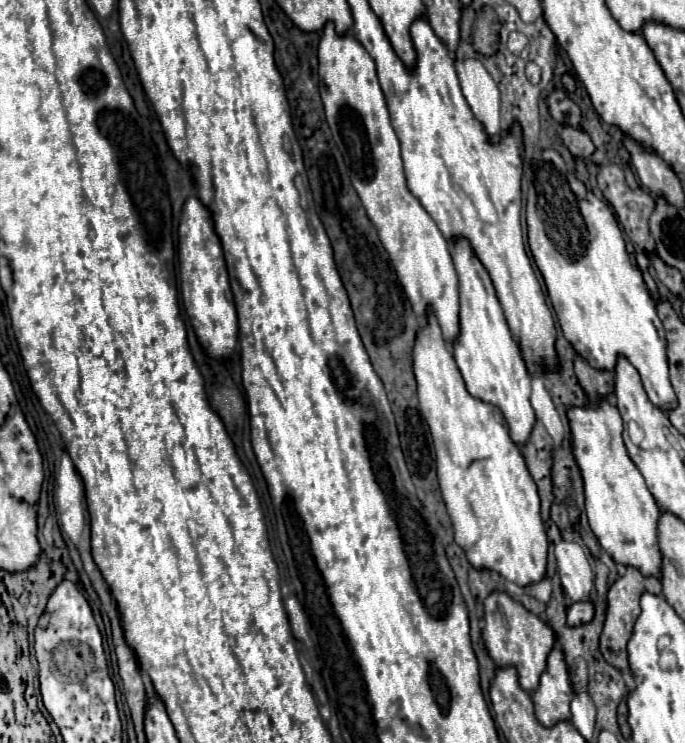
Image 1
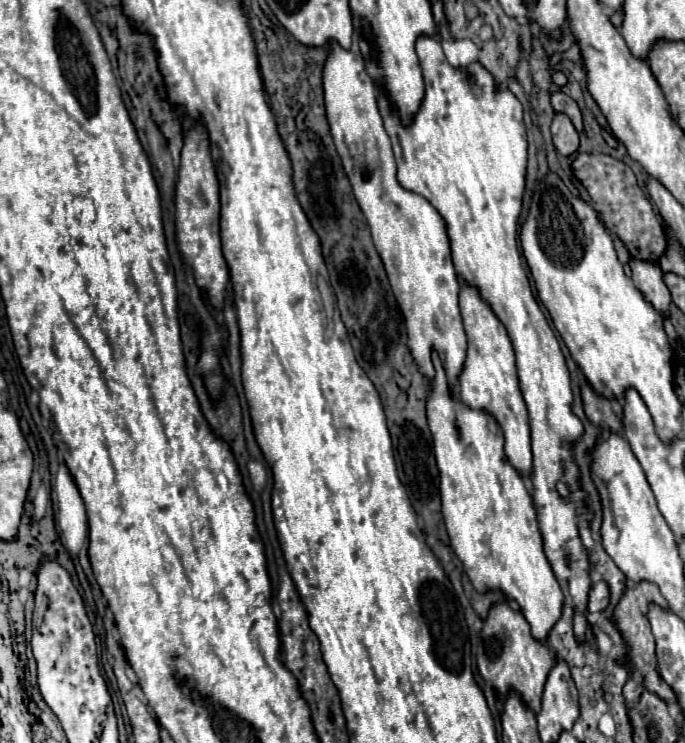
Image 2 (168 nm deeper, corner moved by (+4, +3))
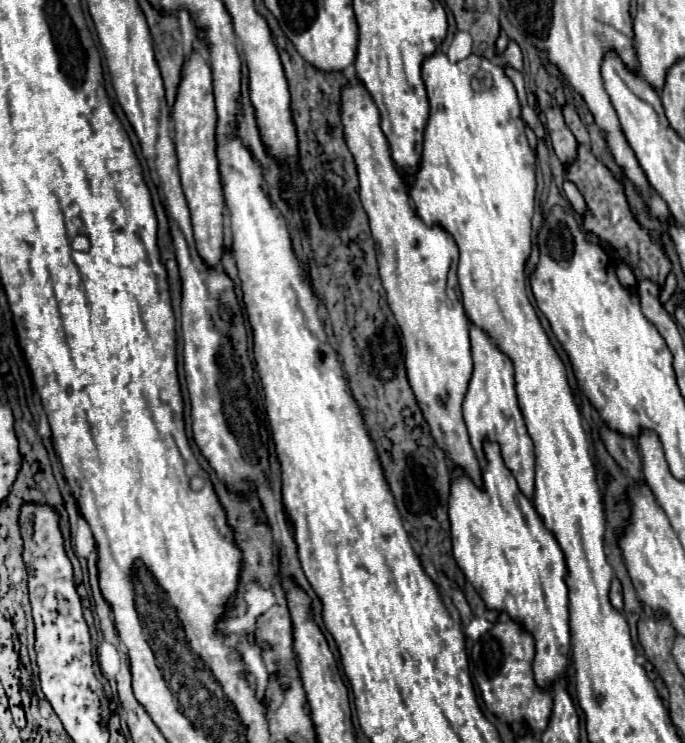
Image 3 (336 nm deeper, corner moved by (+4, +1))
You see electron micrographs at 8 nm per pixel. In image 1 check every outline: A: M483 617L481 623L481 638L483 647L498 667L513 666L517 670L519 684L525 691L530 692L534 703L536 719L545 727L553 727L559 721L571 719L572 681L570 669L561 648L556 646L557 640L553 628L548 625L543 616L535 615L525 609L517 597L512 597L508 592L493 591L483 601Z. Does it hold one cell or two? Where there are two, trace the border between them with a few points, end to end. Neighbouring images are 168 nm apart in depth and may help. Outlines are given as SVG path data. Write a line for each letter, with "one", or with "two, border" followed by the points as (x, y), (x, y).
A: two, border (555, 645), (546, 656), (546, 665), (539, 677), (537, 686), (530, 692)

